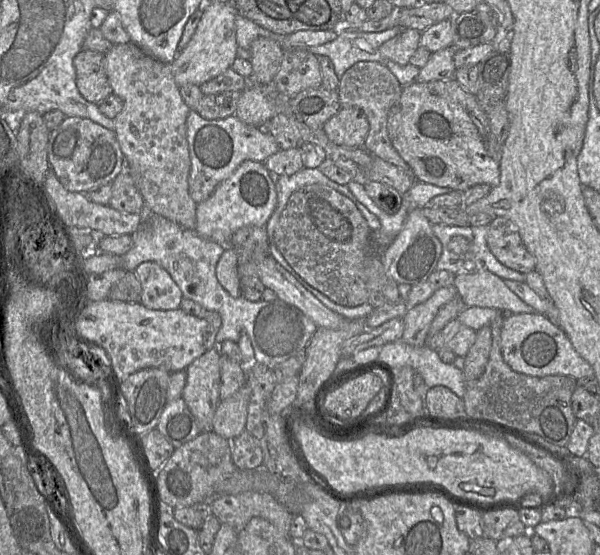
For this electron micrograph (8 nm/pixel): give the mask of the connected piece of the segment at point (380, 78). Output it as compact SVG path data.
M359 61L352 65L339 79L337 92L341 108L357 107L365 113L368 119L369 132L363 148L373 156L399 167L415 179L409 165L392 145L388 134L388 117L391 109L399 103L402 89L403 86L399 80L385 65L374 61Z

